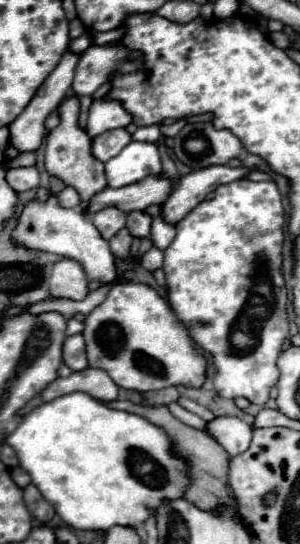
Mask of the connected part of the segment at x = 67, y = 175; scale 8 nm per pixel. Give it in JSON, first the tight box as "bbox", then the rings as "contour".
{"bbox":[46,94,108,212],"contour":[[[72,94],[64,98],[62,104],[58,106],[58,112],[60,112],[60,124],[48,132],[48,140],[46,140],[46,170],[48,174],[64,180],[64,184],[72,186],[80,194],[82,200],[80,208],[86,212],[92,196],[108,186],[104,176],[104,164],[92,154],[92,138],[88,136],[88,130],[78,124],[80,96]]]}

